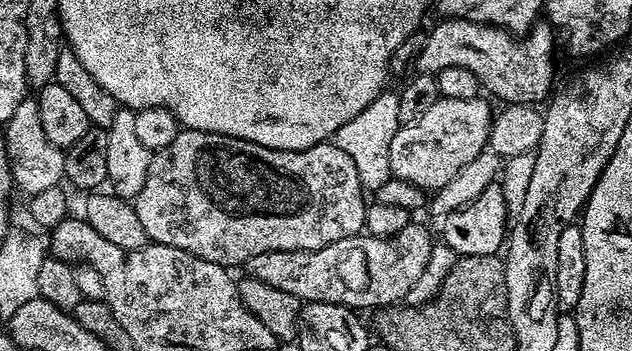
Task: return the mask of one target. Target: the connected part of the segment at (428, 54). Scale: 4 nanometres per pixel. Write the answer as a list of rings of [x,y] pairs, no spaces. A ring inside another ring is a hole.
[[[443,18],[440,21],[432,32],[428,31],[425,35],[425,46],[421,46],[421,54],[417,54],[413,65],[416,73],[436,74],[449,67],[469,70],[480,85],[486,90],[488,88],[497,99],[503,100],[504,105],[539,106],[552,95],[557,33],[550,24],[536,23],[530,32],[518,36],[494,24],[478,24],[472,20],[454,18]]]

